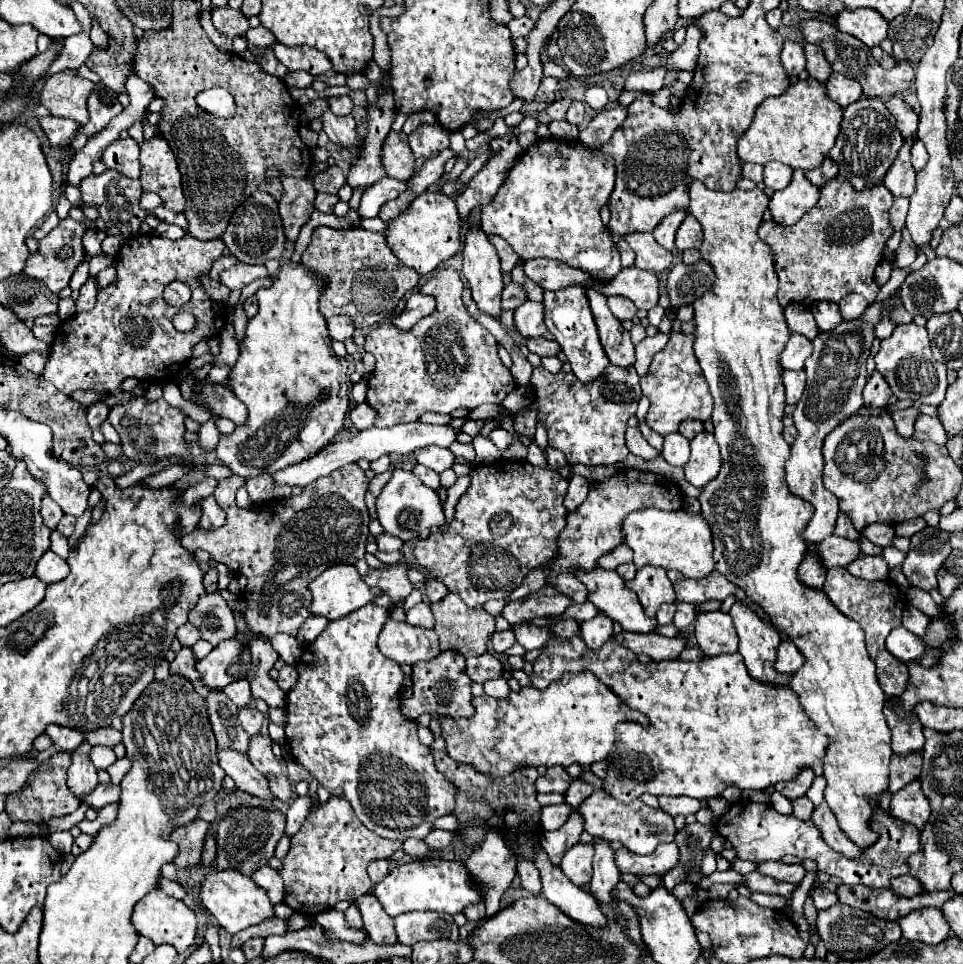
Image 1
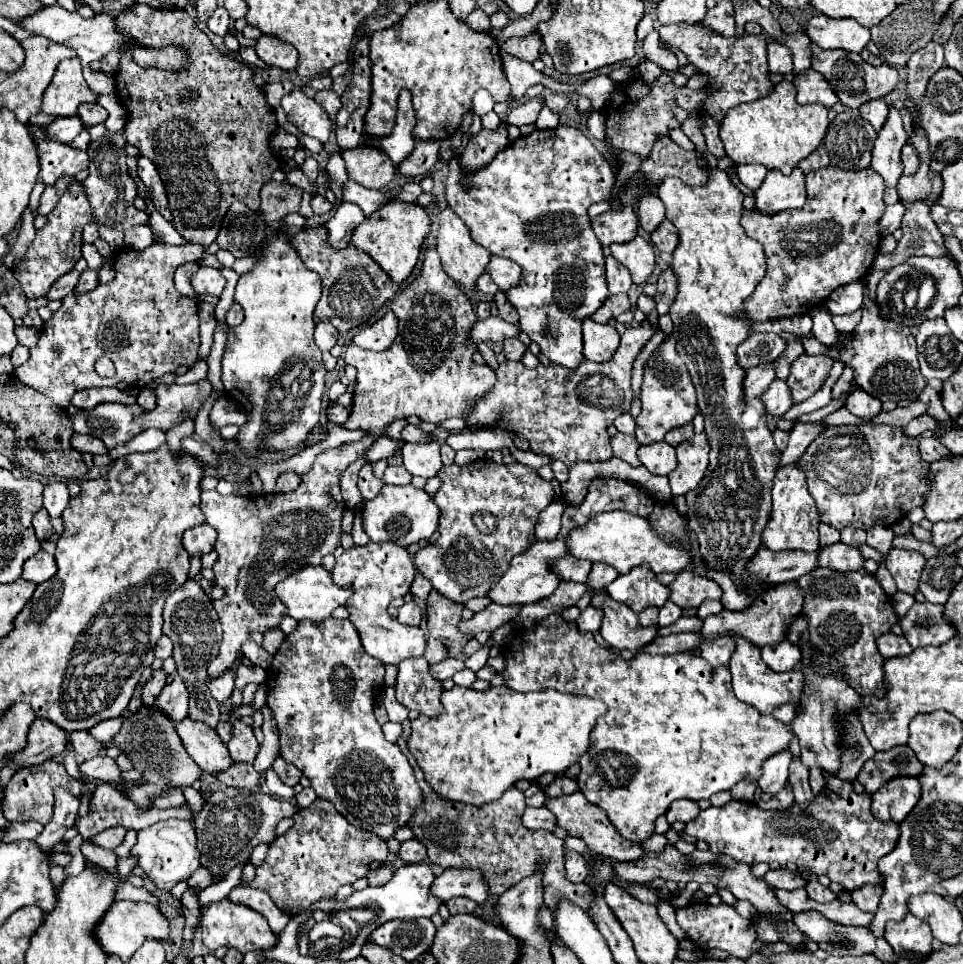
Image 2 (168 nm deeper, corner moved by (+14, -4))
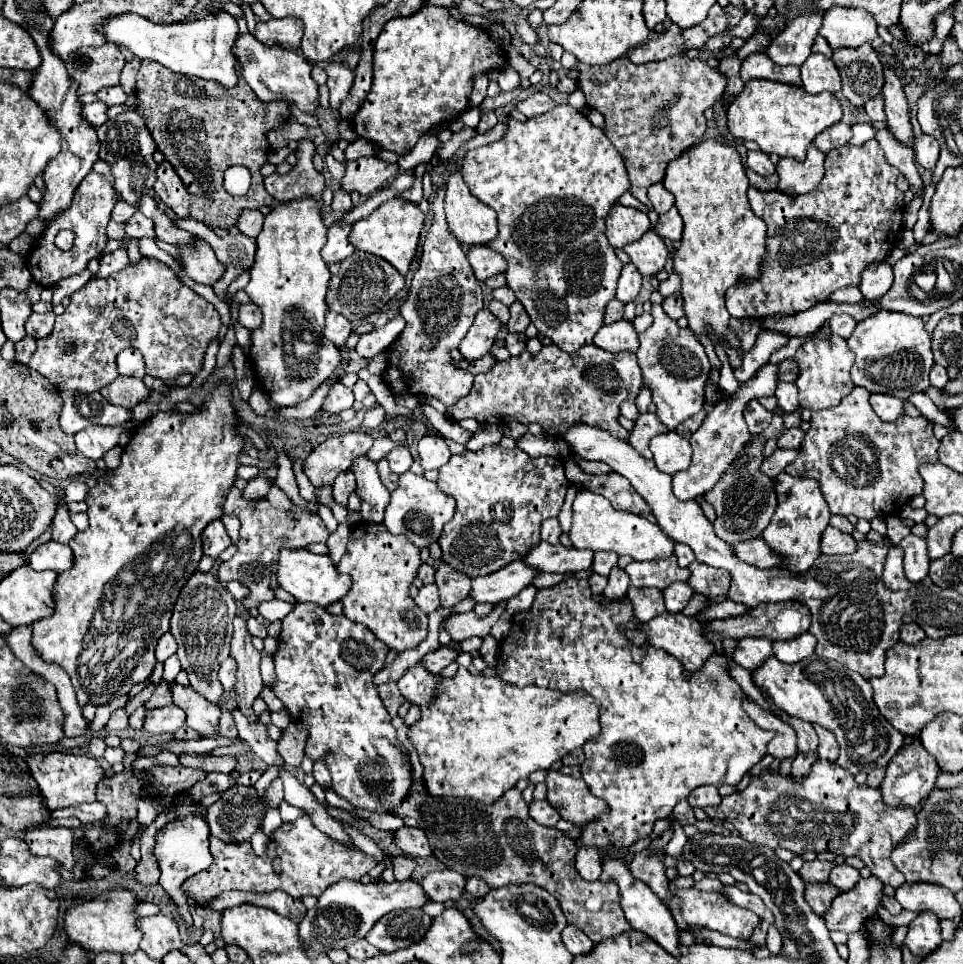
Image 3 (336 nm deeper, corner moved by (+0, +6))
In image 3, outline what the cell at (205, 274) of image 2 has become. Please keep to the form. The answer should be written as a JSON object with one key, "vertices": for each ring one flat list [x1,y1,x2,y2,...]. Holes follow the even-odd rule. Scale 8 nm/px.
{"vertices":[[196,239,196,247,188,249,188,247,178,247,184,267,186,267,186,275,190,279,194,279,196,283,202,285,214,285,226,271,226,265,222,265,214,251,210,249,210,245,204,239]]}

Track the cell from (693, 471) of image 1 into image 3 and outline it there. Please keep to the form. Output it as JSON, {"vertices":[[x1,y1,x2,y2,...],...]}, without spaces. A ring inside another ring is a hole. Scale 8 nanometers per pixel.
{"vertices":[[766,363,754,373,752,379,742,383,738,387,738,391,728,401,720,401,716,407,710,409,710,413,706,415,700,429,694,431,692,437,690,437,690,445,692,445,690,467,686,471,674,473,674,495,678,499,686,501,686,499,700,497,702,493,706,493,708,489,712,489,716,485,716,481,728,469,728,465,736,459,736,455,742,453,742,445,746,445,746,441,752,437,748,427,746,427,746,421,742,417,744,407,752,399,772,397,774,391,776,391,776,385,778,385,778,365]]}

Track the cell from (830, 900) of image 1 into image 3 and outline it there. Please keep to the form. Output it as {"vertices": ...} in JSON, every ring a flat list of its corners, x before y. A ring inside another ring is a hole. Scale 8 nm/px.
{"vertices":[[836,865,832,869,832,873,830,873,828,883,832,883,834,887,838,887,840,891,848,891,848,889,852,889,858,883,858,879,860,879,858,869,848,867,848,865]]}

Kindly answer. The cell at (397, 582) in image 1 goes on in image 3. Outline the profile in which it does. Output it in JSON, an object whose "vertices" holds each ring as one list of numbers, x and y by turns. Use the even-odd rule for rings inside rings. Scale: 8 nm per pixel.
{"vertices":[[364,523,350,531,350,541,338,571,348,573,354,581,350,593,342,599,344,615,356,623,366,625,380,641,394,651,418,647,428,635,428,615,422,613,408,595,410,585,422,565,420,549,408,537,392,535,382,523]]}

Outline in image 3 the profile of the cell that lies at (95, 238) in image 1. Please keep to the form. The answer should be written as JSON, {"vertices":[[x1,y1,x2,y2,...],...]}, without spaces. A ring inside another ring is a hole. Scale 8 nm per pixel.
{"vertices":[[118,201,116,207,112,209,112,219,116,223,126,223,134,213,136,213,136,207,132,207,132,205,124,203,124,201]]}

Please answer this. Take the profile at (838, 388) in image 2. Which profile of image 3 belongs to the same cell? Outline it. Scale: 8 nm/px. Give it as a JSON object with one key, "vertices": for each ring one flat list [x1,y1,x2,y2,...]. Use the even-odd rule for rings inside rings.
{"vertices":[[854,387,852,393,842,399,836,407,820,409,812,413,810,419,810,431,806,433,800,455,794,463,786,467,786,473,794,477,812,477,820,483,822,495,826,497,826,503,834,515,842,517,858,517,872,521,874,517,890,517,898,515,904,505,910,503,912,497,922,495,924,481,918,473,918,467,924,463,936,463,938,461,938,439,932,433,932,423,920,415,920,417,908,417,902,415,892,423,878,421,874,417,874,411,868,403,868,391,864,387]]}

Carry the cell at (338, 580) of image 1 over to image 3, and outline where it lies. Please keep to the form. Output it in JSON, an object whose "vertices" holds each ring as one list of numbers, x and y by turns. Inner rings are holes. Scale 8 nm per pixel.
{"vertices":[[282,549,278,561,278,583,284,591,292,593,298,601,312,601,322,607,328,607,340,601,348,593,352,579,350,575,340,573,328,555,314,555,306,549,298,549,298,551]]}

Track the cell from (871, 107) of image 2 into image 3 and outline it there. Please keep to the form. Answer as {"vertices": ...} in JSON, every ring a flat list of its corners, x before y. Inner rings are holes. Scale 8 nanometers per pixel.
{"vertices":[[882,95,874,97,872,101,868,101,864,105,864,111,868,113,868,117,874,121,874,123,884,123,886,121,886,113,884,113,884,99]]}

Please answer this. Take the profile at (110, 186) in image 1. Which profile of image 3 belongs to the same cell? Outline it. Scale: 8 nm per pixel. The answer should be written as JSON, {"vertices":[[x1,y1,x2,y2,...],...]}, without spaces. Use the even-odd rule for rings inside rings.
{"vertices":[[124,111,116,119,106,121,102,127,96,129,100,139,100,159,110,165,110,173,114,177,114,189,122,201,128,205,138,207,140,197,146,195,156,181,156,167,158,163,152,159,156,145,150,137,144,119,136,111]]}

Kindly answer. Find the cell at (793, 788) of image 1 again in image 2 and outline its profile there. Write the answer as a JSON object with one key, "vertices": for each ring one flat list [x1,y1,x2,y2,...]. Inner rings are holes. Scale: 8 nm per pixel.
{"vertices":[[788,749,768,757,762,767,762,777,758,779,758,785,764,793,776,795,776,791,782,791,788,781,788,765,792,761,792,753]]}

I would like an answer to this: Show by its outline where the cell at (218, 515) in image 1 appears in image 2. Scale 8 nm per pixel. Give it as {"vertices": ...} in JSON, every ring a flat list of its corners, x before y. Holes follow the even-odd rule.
{"vertices":[[208,523,188,529,182,539,182,545,190,553,190,557,202,557,214,551,214,543,216,543,216,531]]}

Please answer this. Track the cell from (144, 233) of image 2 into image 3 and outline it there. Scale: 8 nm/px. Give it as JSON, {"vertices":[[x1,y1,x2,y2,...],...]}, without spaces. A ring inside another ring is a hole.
{"vertices":[[136,211,130,221,126,223,126,233,134,239,140,239,140,237,150,237,150,239,156,239,156,233,154,233,154,225,148,217,144,217,140,211]]}

